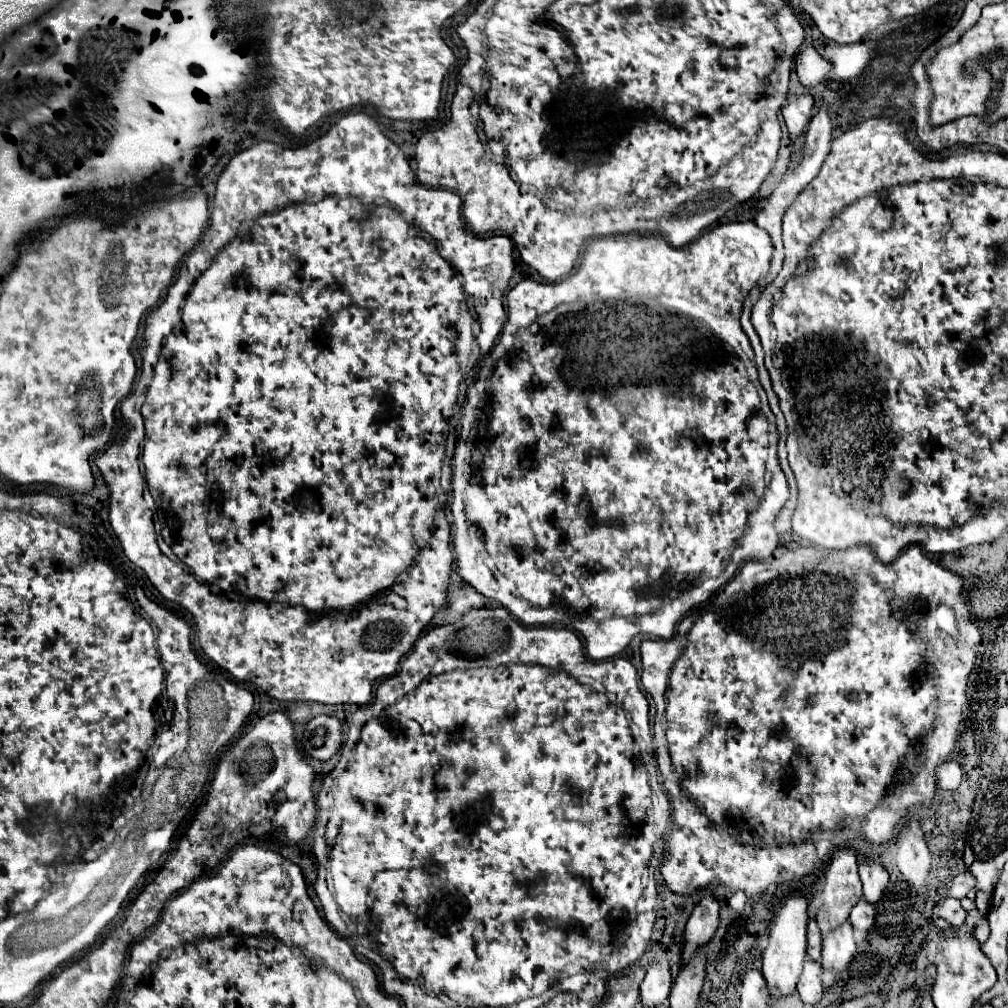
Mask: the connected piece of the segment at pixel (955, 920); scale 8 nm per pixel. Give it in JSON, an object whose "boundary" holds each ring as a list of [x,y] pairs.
{"boundary":[[[947,897],[941,907],[939,907],[939,917],[947,919],[953,927],[961,927],[965,923],[965,917],[967,917],[967,911],[961,907],[959,899],[953,899],[953,897]]]}

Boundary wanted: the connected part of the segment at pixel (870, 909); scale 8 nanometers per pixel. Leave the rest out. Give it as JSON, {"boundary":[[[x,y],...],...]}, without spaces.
{"boundary":[[[859,901],[849,915],[849,923],[853,925],[853,929],[859,931],[869,931],[873,927],[873,917],[875,917],[875,907],[869,905],[867,901]]]}

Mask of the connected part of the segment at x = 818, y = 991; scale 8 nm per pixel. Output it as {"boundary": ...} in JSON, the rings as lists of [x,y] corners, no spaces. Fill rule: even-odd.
{"boundary":[[[807,959],[803,965],[803,973],[797,983],[797,993],[805,1005],[817,1005],[823,997],[823,985],[821,985],[821,965],[817,961]]]}

